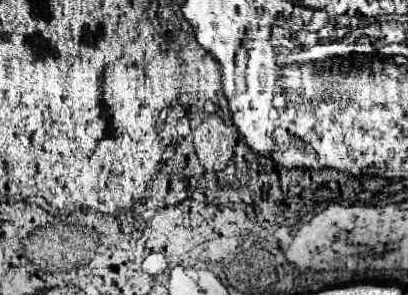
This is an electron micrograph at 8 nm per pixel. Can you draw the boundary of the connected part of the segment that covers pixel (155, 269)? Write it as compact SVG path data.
M150 254L150 256L146 256L144 262L142 262L142 270L148 272L150 276L162 274L162 272L166 270L166 266L168 266L168 262L166 262L166 258L164 258L162 254Z

